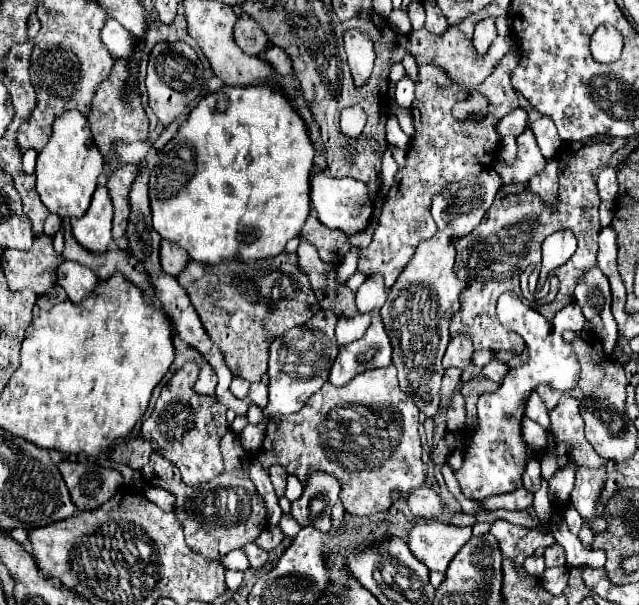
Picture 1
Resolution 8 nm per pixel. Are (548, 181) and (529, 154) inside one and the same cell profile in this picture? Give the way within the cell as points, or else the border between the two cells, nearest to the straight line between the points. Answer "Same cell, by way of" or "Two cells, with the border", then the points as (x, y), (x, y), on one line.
Two cells, with the border (528, 183), (534, 176), (536, 176), (536, 174), (543, 172), (547, 168), (549, 159)

